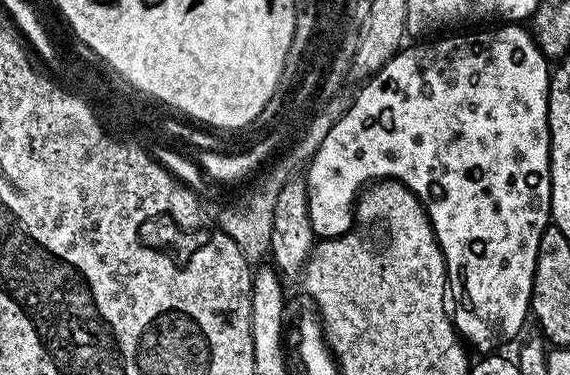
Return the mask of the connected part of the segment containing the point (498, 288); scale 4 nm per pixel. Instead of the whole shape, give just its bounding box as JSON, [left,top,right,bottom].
[308,23,552,351]

